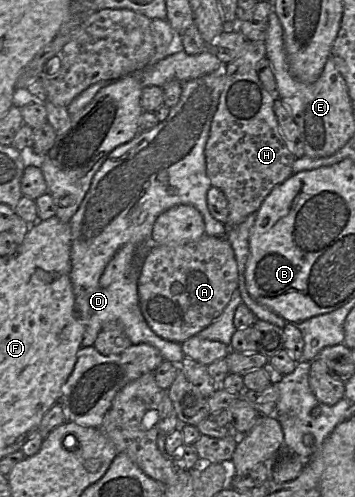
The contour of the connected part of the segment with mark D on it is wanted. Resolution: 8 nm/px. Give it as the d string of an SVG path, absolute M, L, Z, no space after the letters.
M225 65L221 70L183 83L179 102L170 108L168 117L157 126L140 131L132 140L116 147L95 173L90 188L78 210L71 218L70 280L75 295L75 312L85 326L82 347L94 346L103 325L117 321L132 345L146 343L159 350L165 361L180 365L185 355L181 344L155 334L146 322L139 304L139 265L136 260L142 251L152 246L151 236L159 215L177 205L192 205L203 216L205 234L226 237L227 228L214 219L207 206L207 192L212 187L206 174L205 147L212 119L217 110L226 79Z

